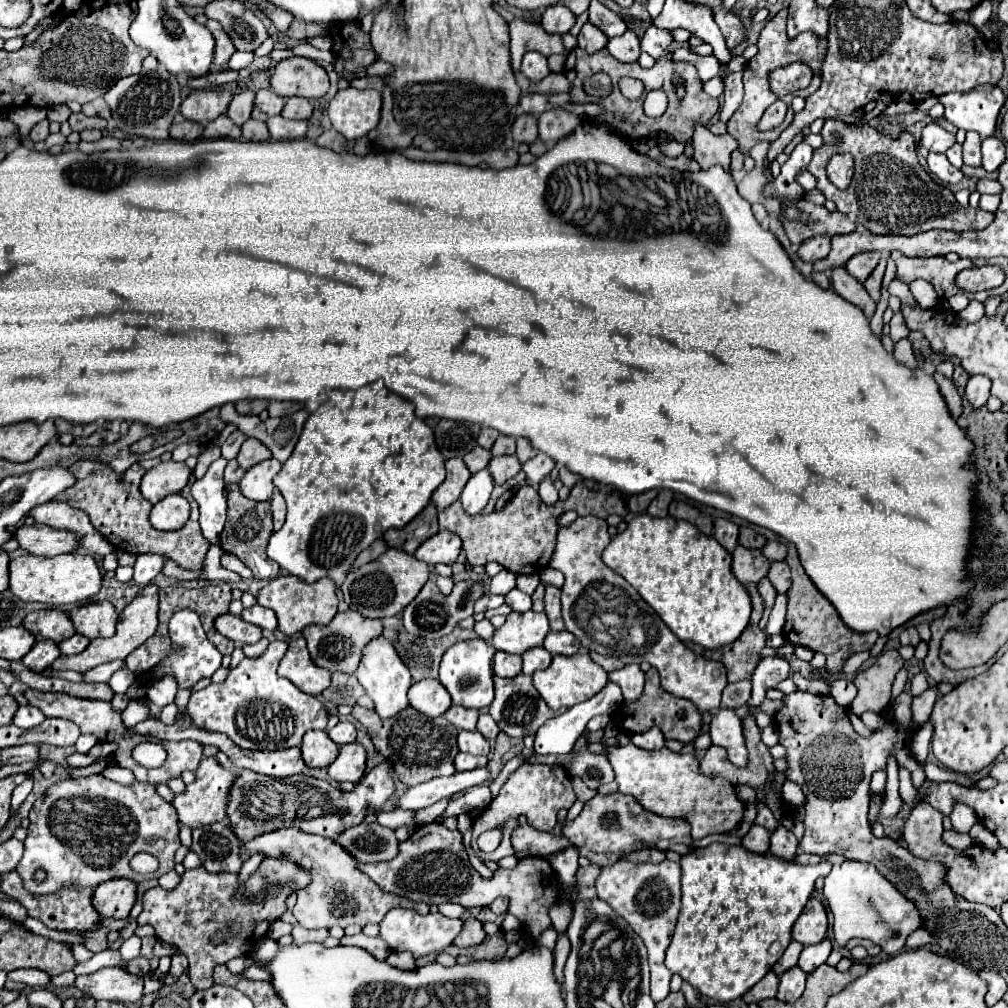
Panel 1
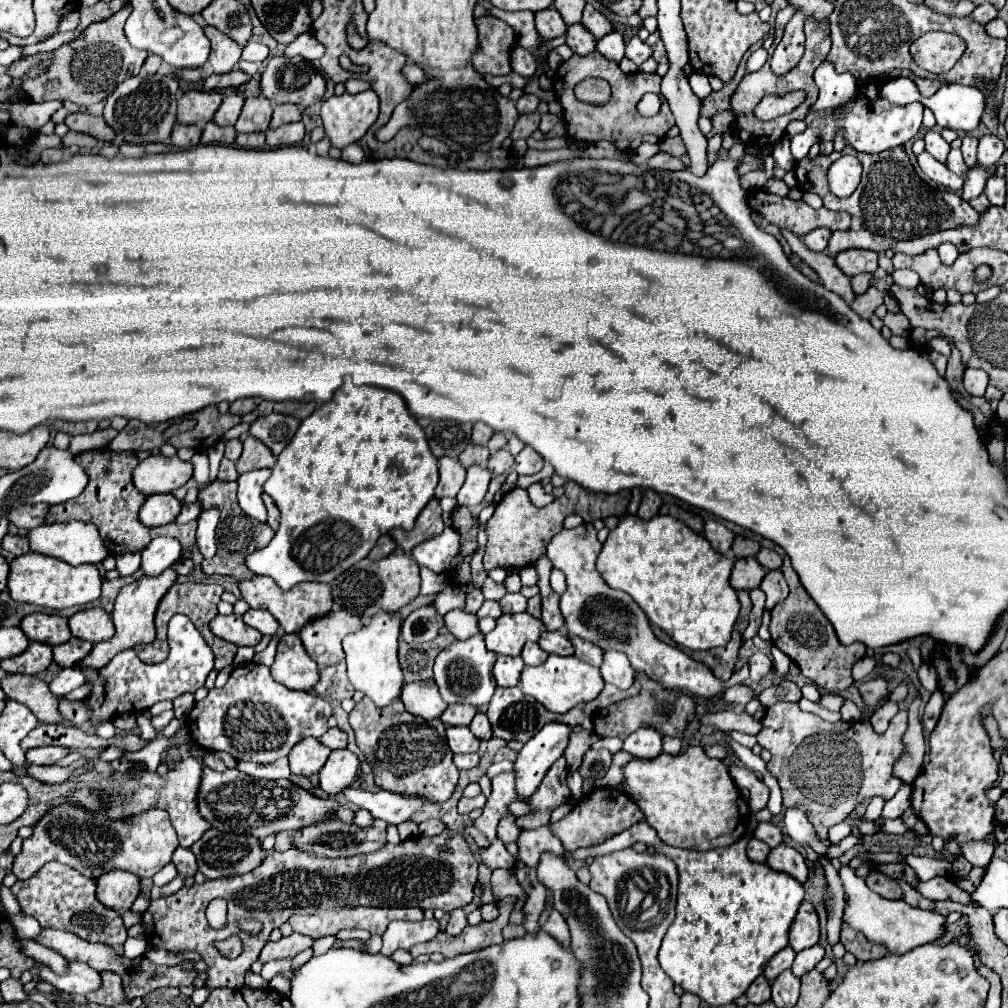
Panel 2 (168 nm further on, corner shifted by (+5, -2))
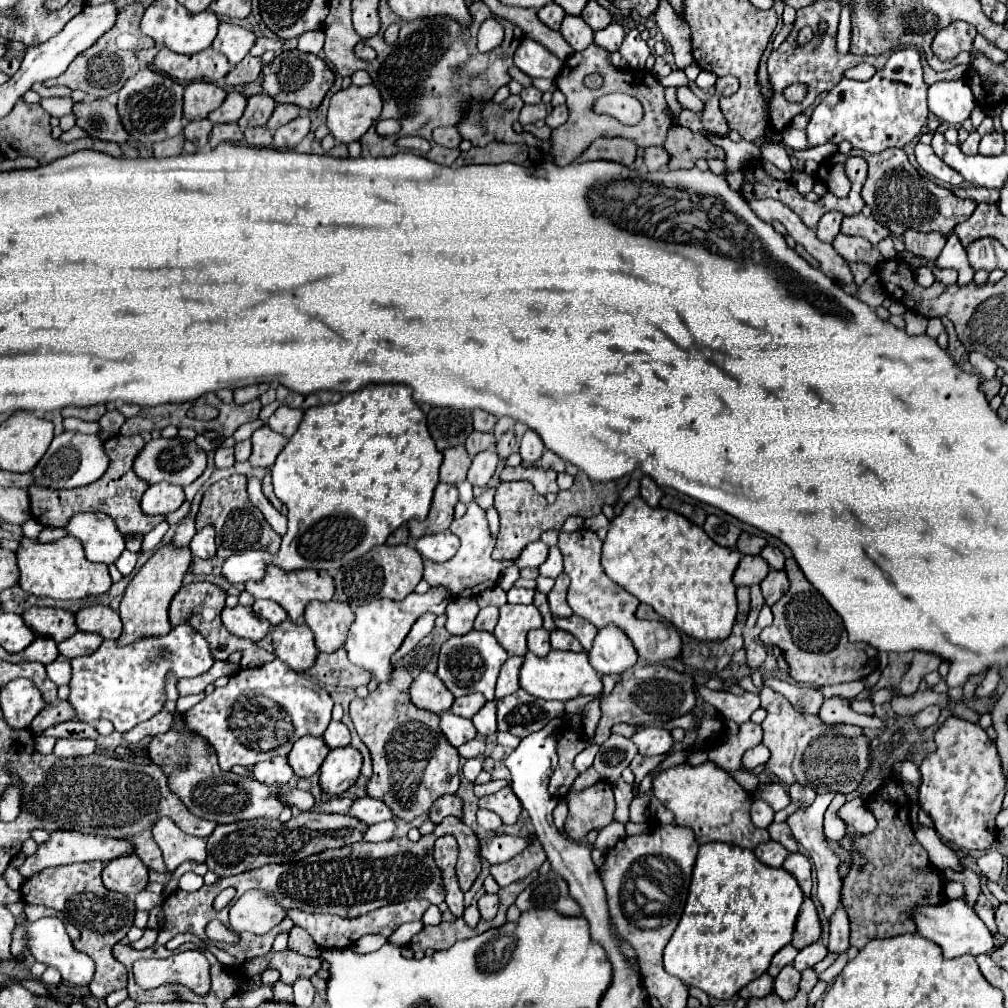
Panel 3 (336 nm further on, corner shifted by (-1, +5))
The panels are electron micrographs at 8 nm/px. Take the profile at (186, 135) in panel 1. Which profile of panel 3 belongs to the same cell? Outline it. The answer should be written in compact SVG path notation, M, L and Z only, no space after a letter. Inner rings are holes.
M199 119L199 121L189 121L183 129L185 133L185 139L193 141L199 149L205 149L207 147L207 141L209 141L209 133L211 133L211 127L213 123L209 119Z

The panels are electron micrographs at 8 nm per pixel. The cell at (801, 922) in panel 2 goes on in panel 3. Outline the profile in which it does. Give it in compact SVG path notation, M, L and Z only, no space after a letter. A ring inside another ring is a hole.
M807 897L801 905L799 917L797 917L797 925L795 925L795 933L793 933L793 941L791 945L797 949L803 949L811 943L815 943L821 937L821 923L819 923L819 915L817 915L817 907L815 903Z

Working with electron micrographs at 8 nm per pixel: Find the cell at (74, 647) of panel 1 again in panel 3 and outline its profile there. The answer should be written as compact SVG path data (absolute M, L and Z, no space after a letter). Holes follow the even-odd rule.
M77 631L73 637L61 641L57 647L59 647L59 653L65 659L73 659L73 657L79 657L79 655L91 655L93 651L99 649L101 643L103 643L103 637L99 637L97 633Z

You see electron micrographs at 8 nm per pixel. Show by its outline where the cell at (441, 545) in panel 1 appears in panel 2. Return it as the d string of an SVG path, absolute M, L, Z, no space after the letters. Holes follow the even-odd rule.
M445 528L439 536L417 544L411 550L411 556L419 566L425 566L441 574L441 572L447 572L451 560L459 552L459 546L461 546L459 534L453 528Z

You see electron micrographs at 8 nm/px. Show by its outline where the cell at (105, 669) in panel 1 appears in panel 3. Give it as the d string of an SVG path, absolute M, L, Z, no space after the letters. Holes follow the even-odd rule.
M53 661L53 663L47 665L47 675L55 685L69 685L71 663L69 661Z

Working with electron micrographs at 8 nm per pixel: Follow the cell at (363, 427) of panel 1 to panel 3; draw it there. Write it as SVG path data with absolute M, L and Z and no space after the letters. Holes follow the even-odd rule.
M365 385L355 393L345 395L339 403L333 405L323 405L323 407L311 407L305 411L305 417L297 429L297 433L289 439L289 443L285 445L285 449L279 453L275 465L271 467L271 477L273 477L273 487L275 487L275 495L287 505L289 509L289 527L287 533L283 535L281 547L277 553L269 553L265 549L249 549L247 553L237 553L231 555L225 563L223 563L223 575L231 581L231 583L245 583L249 579L259 581L265 571L267 565L275 565L283 571L297 571L297 569L325 569L325 571L337 571L339 567L343 567L345 563L361 557L363 553L367 553L371 547L375 545L383 545L385 539L403 523L407 523L409 519L417 519L423 521L429 513L431 507L431 497L433 497L433 489L439 483L439 467L443 463L443 455L437 451L435 443L431 441L431 435L427 431L427 419L423 415L423 411L417 407L417 403L413 401L413 393L411 389L407 389L407 385Z

